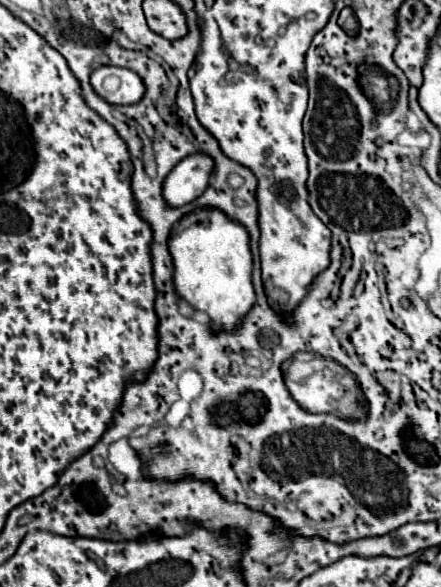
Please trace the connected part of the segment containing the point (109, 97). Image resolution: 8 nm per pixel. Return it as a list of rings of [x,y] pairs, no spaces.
[[[100,67],[90,77],[92,87],[100,97],[104,97],[112,105],[132,105],[138,103],[144,93],[146,85],[142,85],[142,77],[132,69],[122,67]]]

